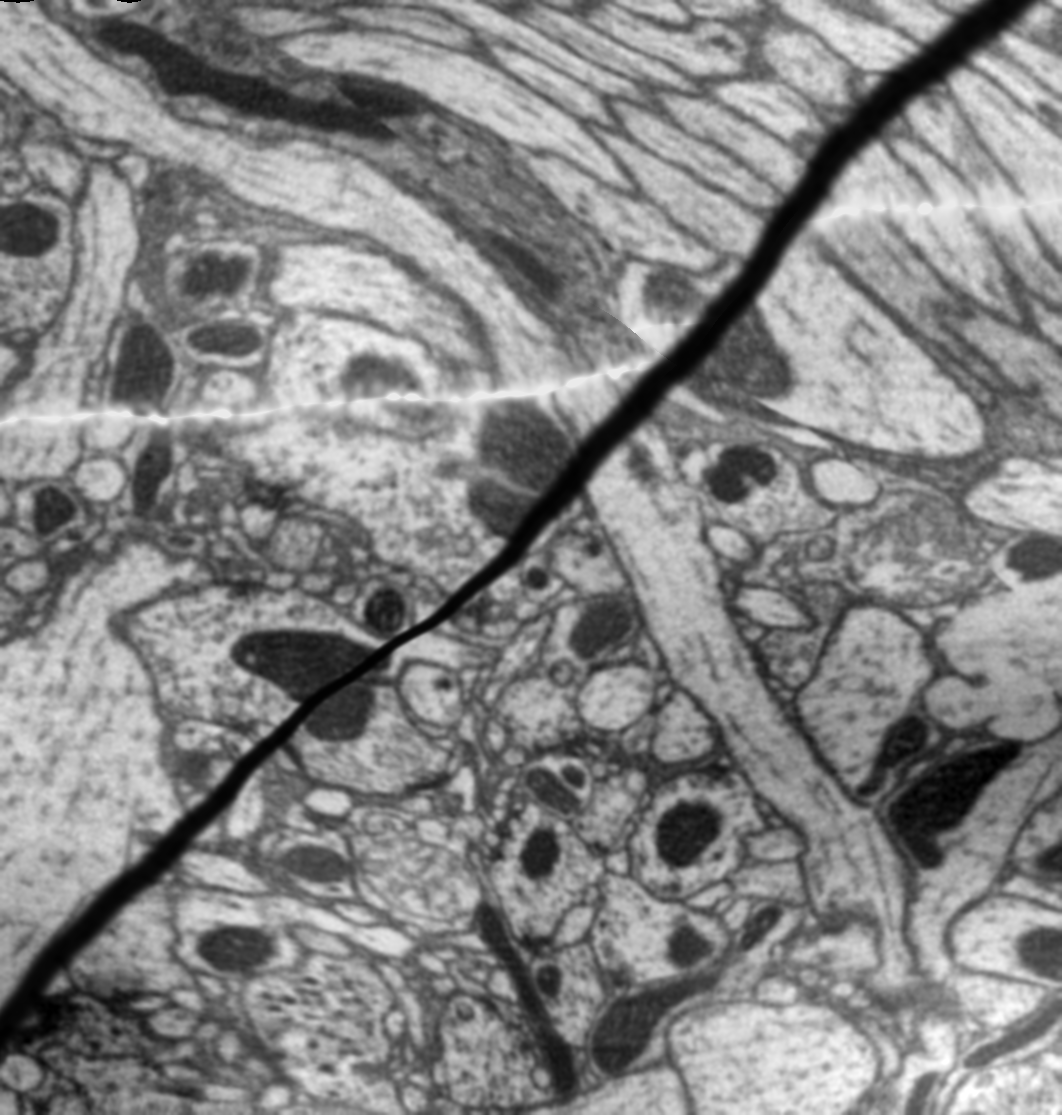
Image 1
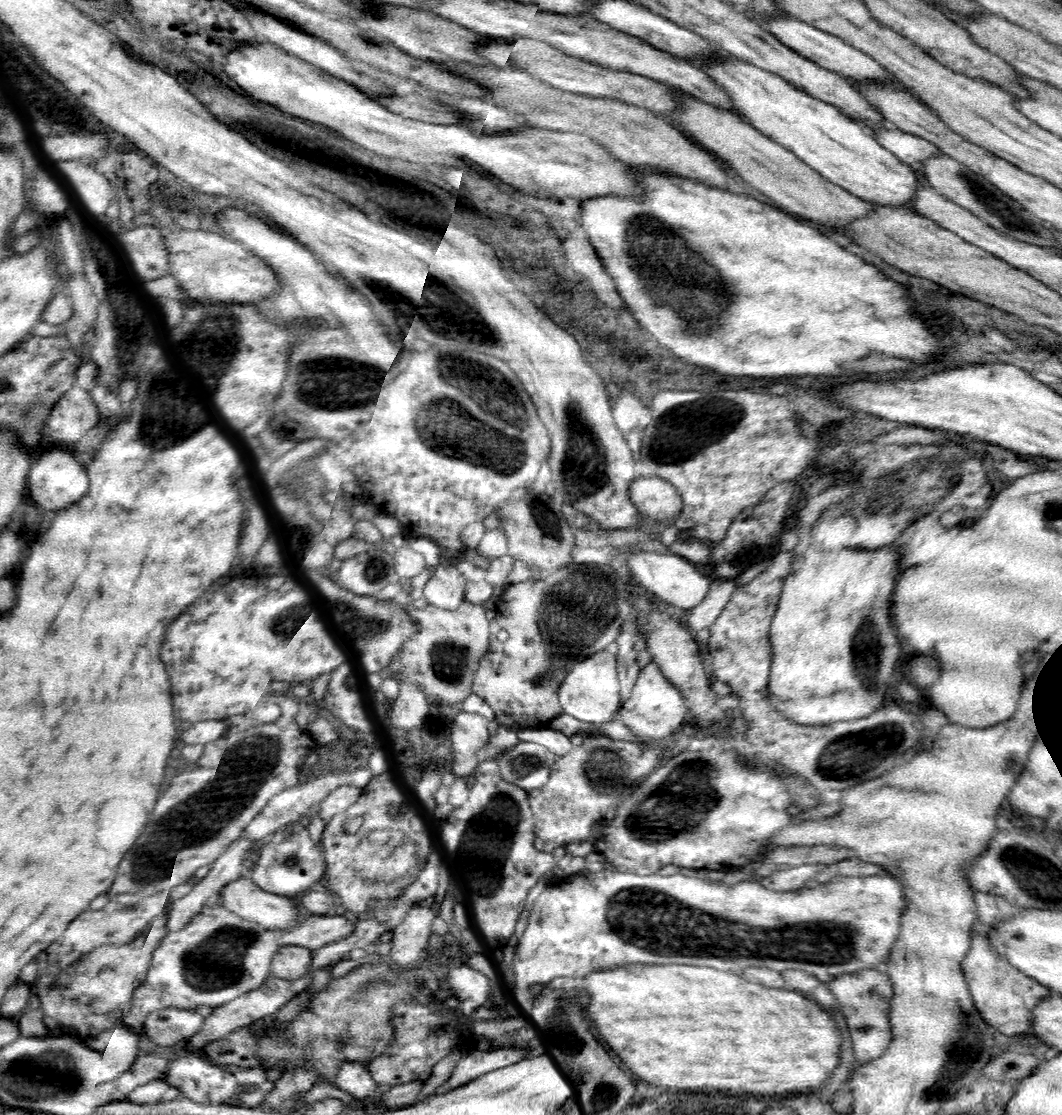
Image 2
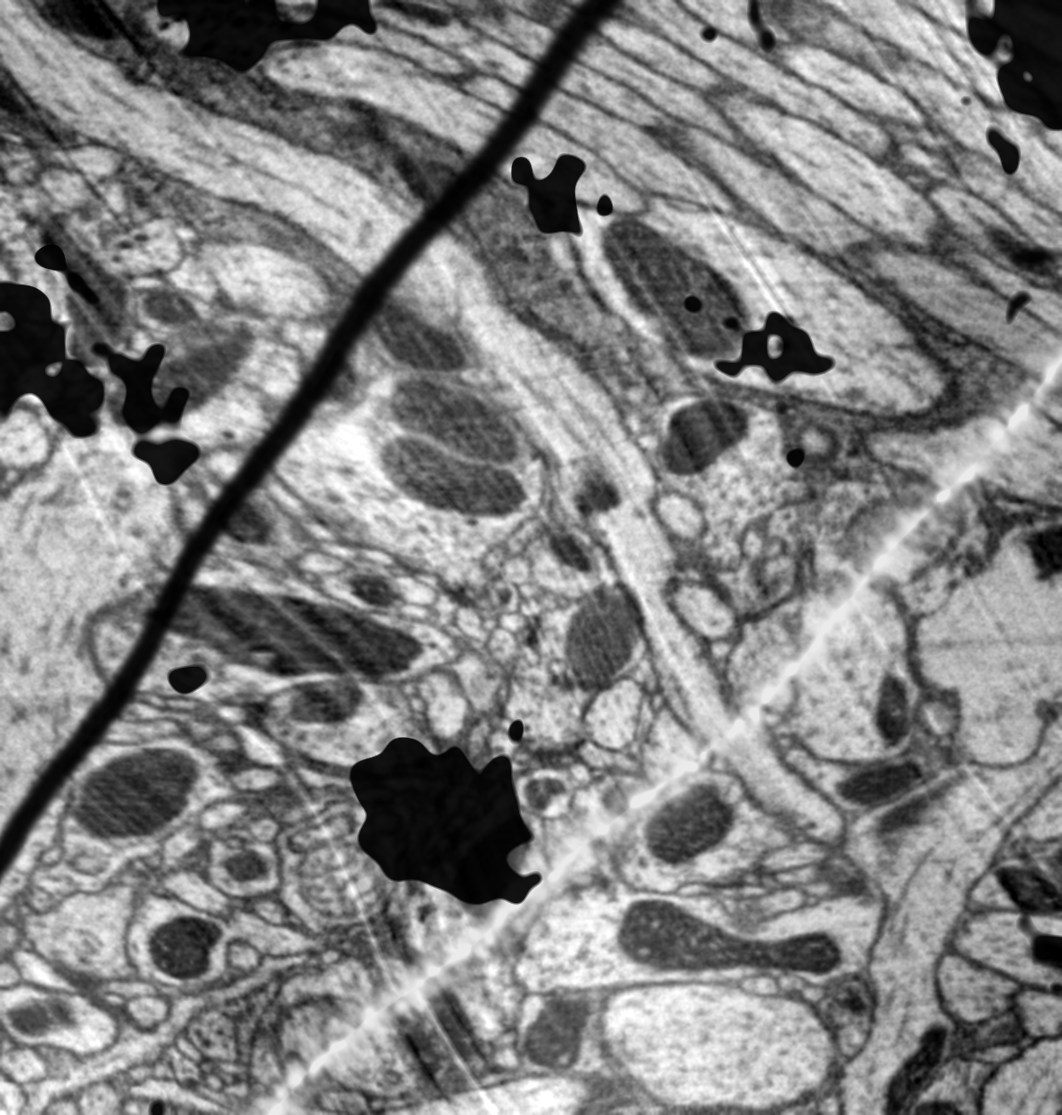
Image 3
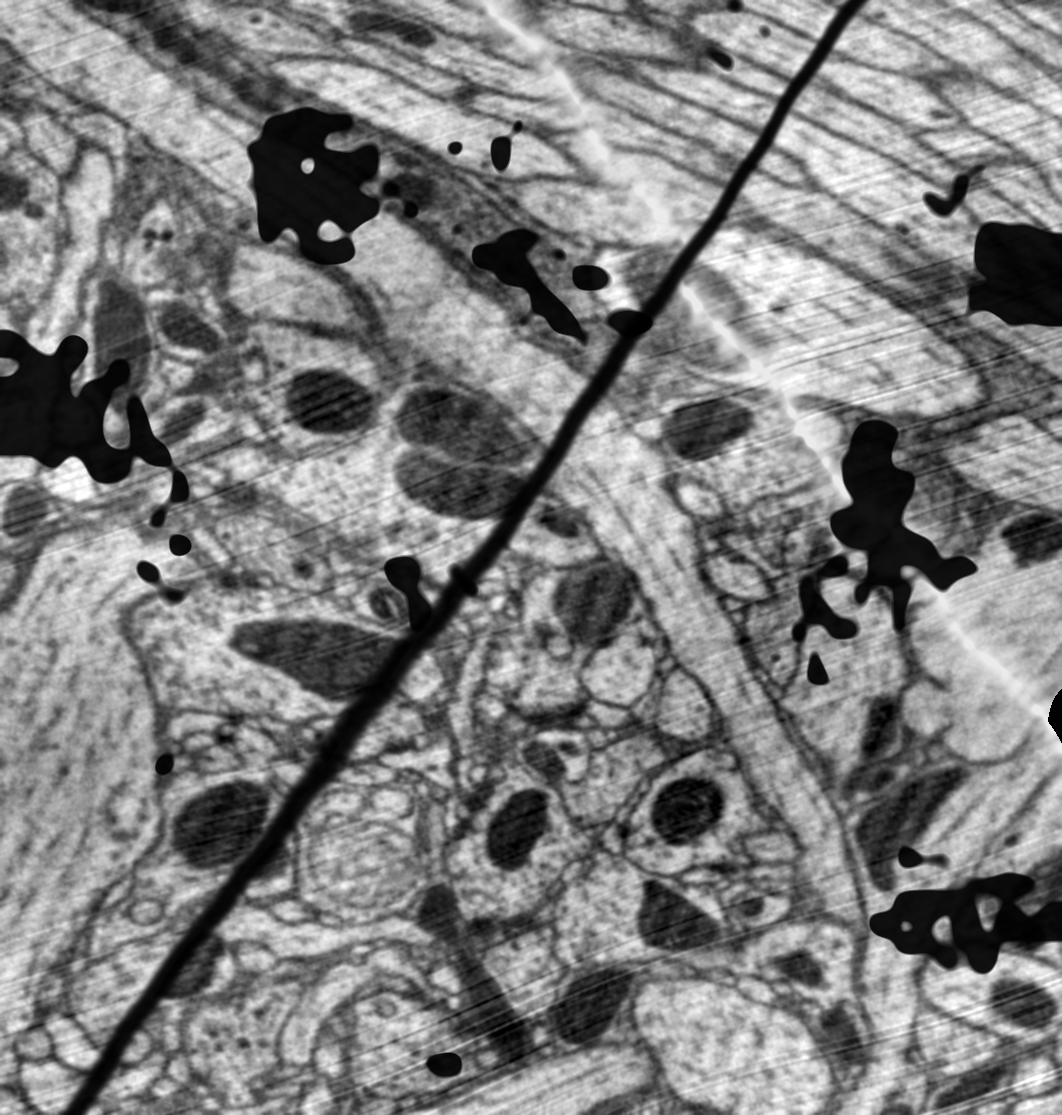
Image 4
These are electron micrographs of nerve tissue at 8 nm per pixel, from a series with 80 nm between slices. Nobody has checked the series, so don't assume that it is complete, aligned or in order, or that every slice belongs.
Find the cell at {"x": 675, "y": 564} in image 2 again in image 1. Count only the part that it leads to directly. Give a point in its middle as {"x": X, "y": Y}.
{"x": 769, "y": 608}

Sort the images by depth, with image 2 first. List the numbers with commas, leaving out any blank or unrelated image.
2, 3, 4, 1

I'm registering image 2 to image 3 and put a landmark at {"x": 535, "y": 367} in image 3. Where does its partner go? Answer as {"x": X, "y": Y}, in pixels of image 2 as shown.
{"x": 547, "y": 350}

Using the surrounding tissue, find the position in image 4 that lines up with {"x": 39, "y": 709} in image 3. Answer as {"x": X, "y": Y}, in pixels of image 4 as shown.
{"x": 88, "y": 691}

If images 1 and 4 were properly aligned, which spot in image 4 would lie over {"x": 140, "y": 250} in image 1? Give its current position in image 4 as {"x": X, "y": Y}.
{"x": 121, "y": 219}

